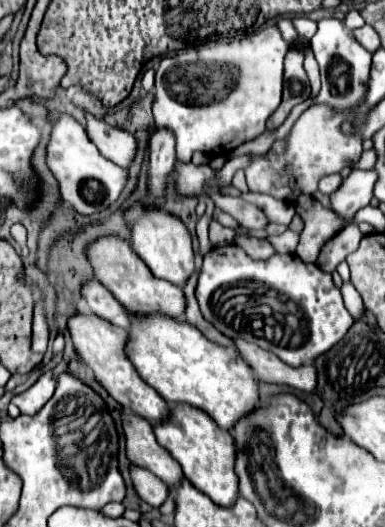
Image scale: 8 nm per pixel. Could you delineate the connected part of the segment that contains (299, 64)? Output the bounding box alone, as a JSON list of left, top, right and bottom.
[267,46,311,130]

